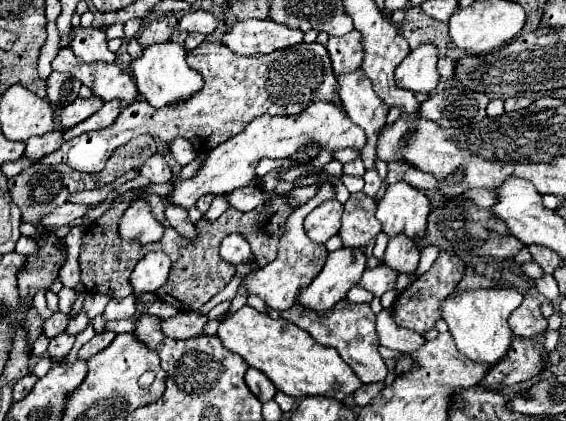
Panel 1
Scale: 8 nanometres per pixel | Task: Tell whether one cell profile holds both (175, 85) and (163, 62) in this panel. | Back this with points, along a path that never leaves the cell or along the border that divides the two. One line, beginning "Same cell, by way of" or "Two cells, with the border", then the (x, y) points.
Same cell, by way of (168, 73)

